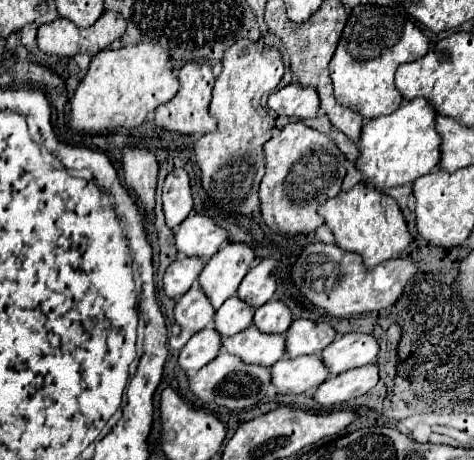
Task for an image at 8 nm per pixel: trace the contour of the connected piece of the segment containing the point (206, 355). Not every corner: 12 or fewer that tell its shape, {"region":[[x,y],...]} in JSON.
{"region":[[200,330],[180,350],[178,364],[192,378],[216,358],[220,336]]}

